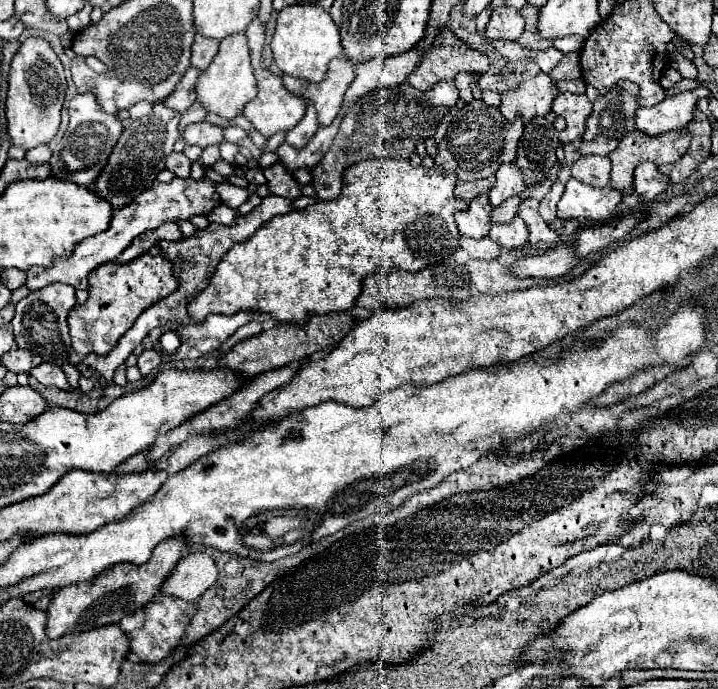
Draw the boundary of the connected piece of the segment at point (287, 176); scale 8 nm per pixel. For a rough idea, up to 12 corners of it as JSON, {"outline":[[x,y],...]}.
{"outline":[[281,162],[265,168],[271,194],[301,196],[301,184]]}

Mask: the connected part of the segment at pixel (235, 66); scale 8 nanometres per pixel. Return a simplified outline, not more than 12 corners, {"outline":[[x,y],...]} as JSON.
{"outline":[[243,32],[221,40],[197,102],[231,120],[257,94]]}

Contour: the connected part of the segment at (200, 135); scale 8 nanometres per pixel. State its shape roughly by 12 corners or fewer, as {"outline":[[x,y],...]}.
{"outline":[[209,122],[189,124],[187,144],[205,148],[223,142],[223,128]]}

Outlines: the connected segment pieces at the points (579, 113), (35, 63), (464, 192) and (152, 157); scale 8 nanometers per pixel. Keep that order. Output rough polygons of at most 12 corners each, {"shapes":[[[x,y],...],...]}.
{"shapes":[[[563,92],[553,112],[565,118],[561,142],[571,142],[585,130],[591,100],[585,94]],[[43,38],[11,62],[7,130],[25,150],[61,122],[64,66]],[[489,178],[463,182],[457,180],[455,196],[473,200],[487,192]],[[153,102],[115,144],[95,192],[133,202],[165,168],[181,114]]]}

